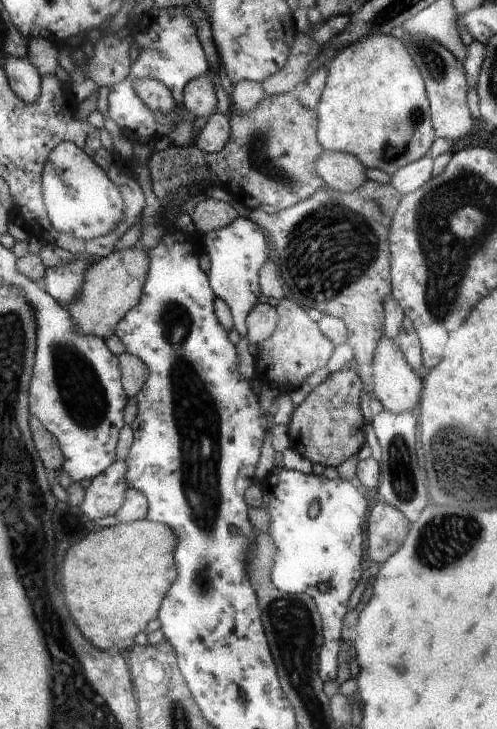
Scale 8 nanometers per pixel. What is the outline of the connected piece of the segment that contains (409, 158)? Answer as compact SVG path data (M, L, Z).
M373 34L343 48L329 64L327 86L317 109L320 118L319 140L329 151L351 154L367 169L379 169L389 177L397 170L430 155L437 134L432 124L432 110L427 86L413 56L395 36Z

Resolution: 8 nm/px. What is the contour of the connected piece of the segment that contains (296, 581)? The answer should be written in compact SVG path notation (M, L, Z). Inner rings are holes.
M274 468L262 481L263 488L269 492L269 534L275 542L275 564L273 564L272 582L282 592L290 595L307 594L318 605L324 625L324 642L318 657L319 674L324 682L337 680L339 672L339 648L341 648L341 628L345 622L345 614L349 611L351 594L357 590L363 574L363 552L365 552L365 516L369 512L369 504L365 493L357 490L349 481L341 478L329 479L324 475L303 474L297 470ZM313 502L319 503L319 514L315 518L309 516L309 508ZM319 584L329 585L328 592L319 592Z

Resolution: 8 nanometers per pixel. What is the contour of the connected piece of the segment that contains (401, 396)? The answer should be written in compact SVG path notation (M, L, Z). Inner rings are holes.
M385 332L383 338L379 340L375 360L373 360L374 364L370 372L374 386L372 396L376 396L378 400L381 400L385 410L389 410L393 414L414 411L418 413L424 393L424 380L415 374L415 370L405 360L405 356L403 356L403 352L397 344L389 336L385 336Z

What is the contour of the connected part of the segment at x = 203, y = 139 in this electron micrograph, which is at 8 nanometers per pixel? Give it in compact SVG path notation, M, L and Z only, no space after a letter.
M215 113L197 136L195 147L205 153L221 152L231 137L231 115Z

